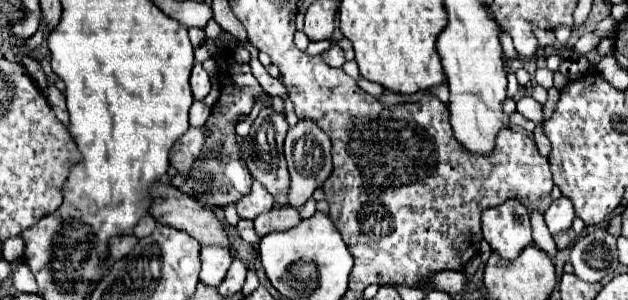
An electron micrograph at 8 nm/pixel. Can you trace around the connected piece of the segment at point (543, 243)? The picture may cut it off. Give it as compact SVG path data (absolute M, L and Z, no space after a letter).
M532 210L532 230L534 230L534 242L538 244L538 248L546 250L548 256L554 256L558 248L556 248L554 238L550 236L550 232L546 228L546 222L544 222L544 216L540 210Z

